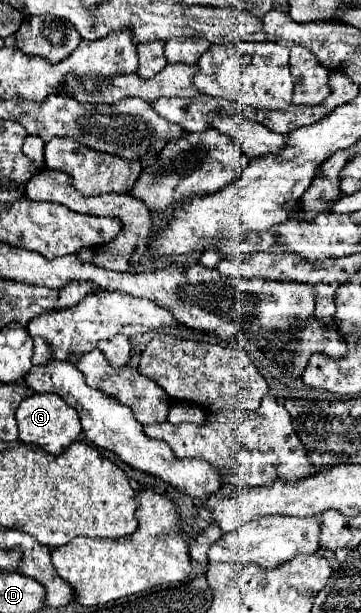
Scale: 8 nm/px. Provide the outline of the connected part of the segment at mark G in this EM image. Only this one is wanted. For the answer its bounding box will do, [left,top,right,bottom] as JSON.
[16,394,82,456]

